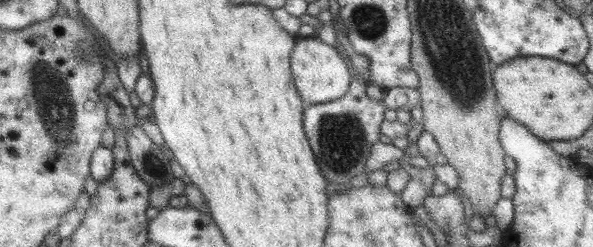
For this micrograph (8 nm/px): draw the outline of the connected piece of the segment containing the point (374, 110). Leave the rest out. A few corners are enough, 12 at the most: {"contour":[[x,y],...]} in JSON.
{"contour":[[352,78],[345,95],[303,106],[327,183],[364,172],[385,103]]}

